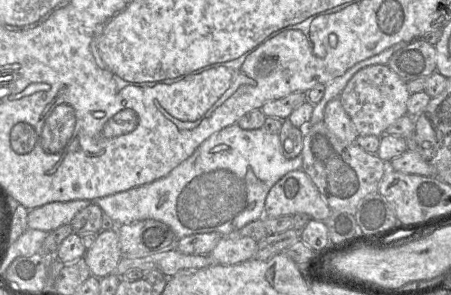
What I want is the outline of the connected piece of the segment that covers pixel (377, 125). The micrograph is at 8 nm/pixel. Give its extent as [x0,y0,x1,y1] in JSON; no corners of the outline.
[339,64,409,136]

